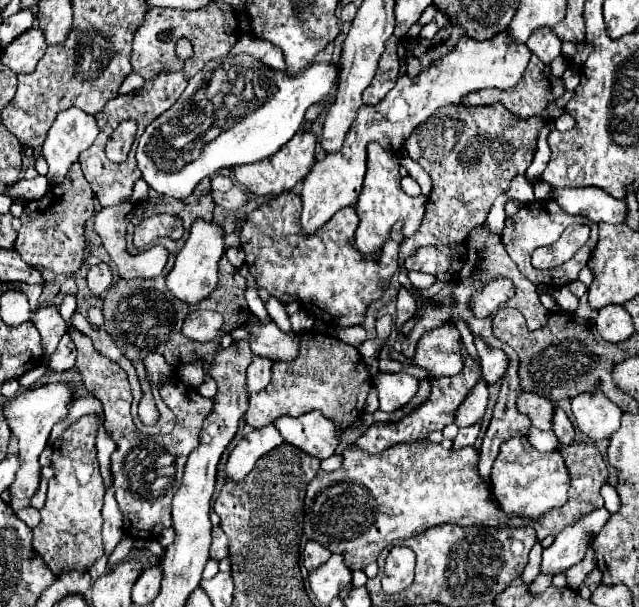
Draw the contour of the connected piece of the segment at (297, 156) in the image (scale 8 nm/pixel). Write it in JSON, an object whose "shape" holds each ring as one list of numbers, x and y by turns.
{"shape":[[304,131,294,135,278,155,272,155,270,159,262,159,262,163,250,163,250,165,238,165,234,167,234,175,238,183,242,183,248,191,256,195,278,195,282,191,292,189,296,183,300,183,314,165,314,149,316,149,316,135,312,131]]}

